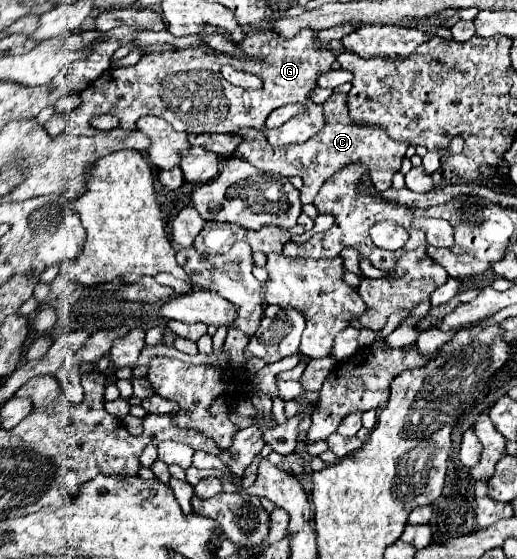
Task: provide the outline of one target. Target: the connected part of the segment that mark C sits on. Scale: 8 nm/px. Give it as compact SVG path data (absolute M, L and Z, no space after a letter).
M333 95L325 105L329 105L329 123L325 123L319 133L315 133L307 143L287 145L287 147L271 147L263 141L261 133L255 129L241 129L241 143L235 149L235 155L249 161L253 167L265 173L277 173L283 177L299 176L304 185L300 190L300 201L303 205L313 203L315 195L323 183L339 171L347 163L365 163L371 169L371 179L379 191L391 187L393 175L401 169L401 161L407 151L407 141L391 139L383 129L375 125L357 125L351 121L347 111L347 95Z

